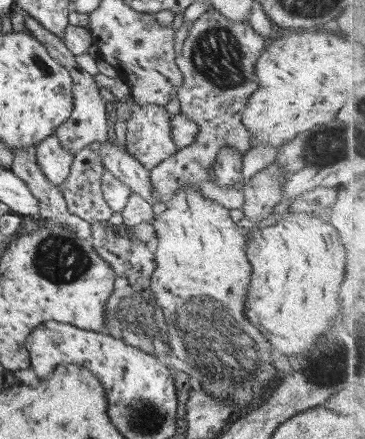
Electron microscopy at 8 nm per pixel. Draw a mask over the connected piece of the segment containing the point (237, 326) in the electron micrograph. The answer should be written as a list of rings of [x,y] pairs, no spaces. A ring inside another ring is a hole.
[[[192,184],[176,190],[165,199],[163,208],[156,212],[152,222],[158,244],[155,253],[157,265],[151,276],[151,289],[168,322],[168,344],[172,346],[172,359],[180,358],[180,362],[198,366],[204,378],[199,393],[208,393],[228,401],[233,417],[237,417],[259,405],[267,392],[271,391],[281,371],[276,370],[272,364],[272,346],[268,344],[268,339],[249,322],[245,311],[251,275],[251,264],[246,256],[247,239],[242,229],[230,219],[228,211],[215,200],[205,197],[200,193],[200,187]]]

